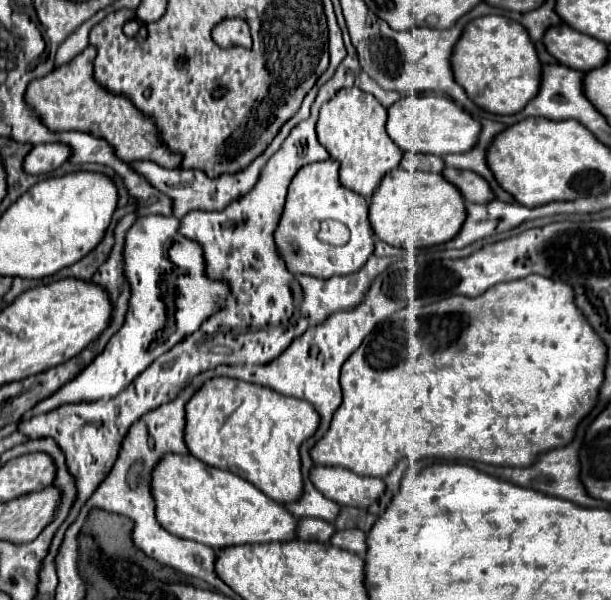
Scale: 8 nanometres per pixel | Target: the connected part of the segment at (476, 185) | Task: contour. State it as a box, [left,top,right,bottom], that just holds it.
[443,168,495,207]

